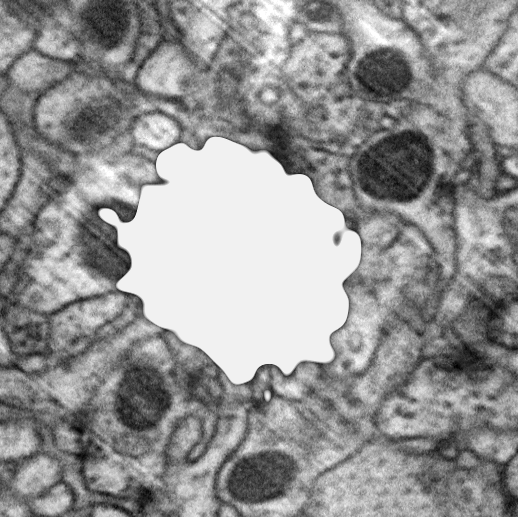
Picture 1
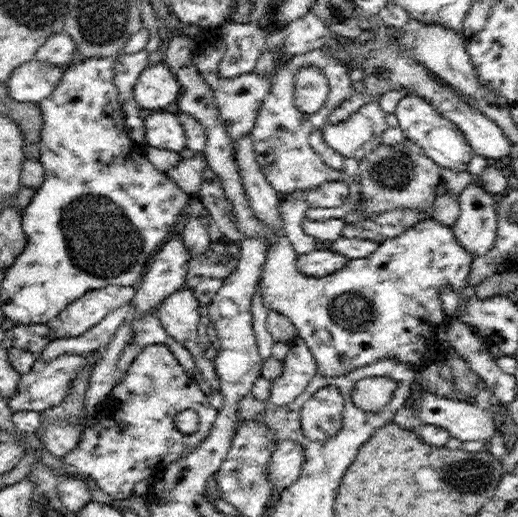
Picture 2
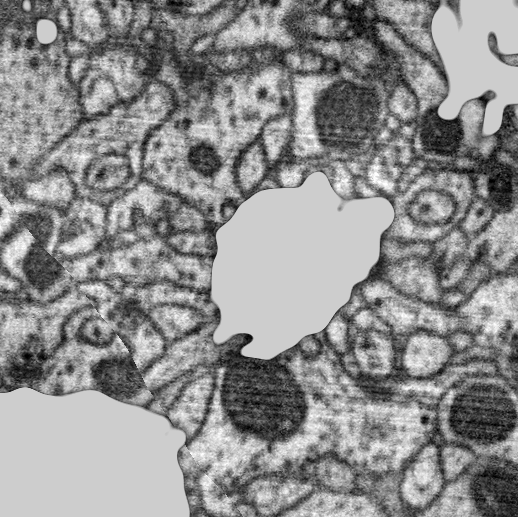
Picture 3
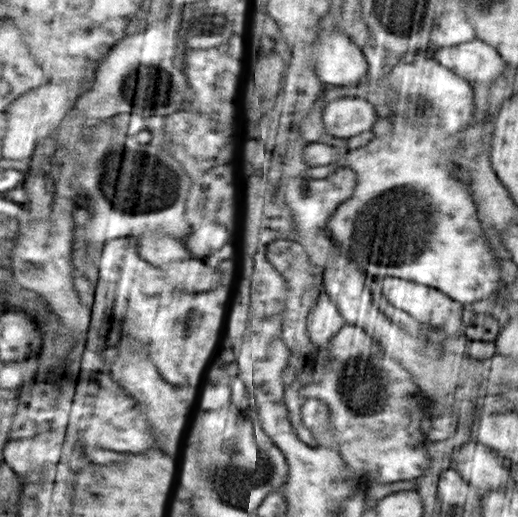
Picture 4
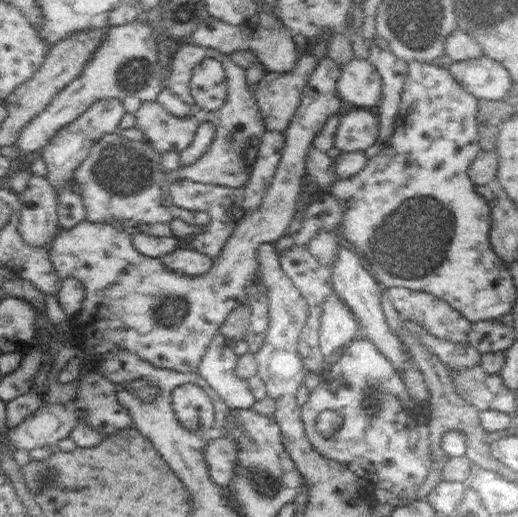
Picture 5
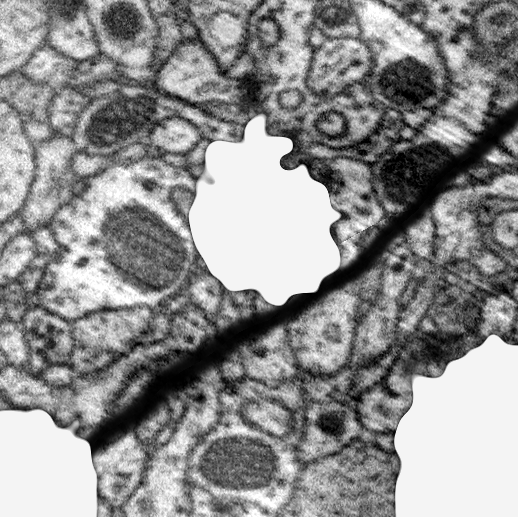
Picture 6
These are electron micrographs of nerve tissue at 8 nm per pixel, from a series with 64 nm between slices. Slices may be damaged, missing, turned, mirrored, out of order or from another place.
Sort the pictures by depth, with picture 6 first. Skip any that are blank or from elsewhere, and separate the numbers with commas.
6, 1, 4, 3, 5, 2

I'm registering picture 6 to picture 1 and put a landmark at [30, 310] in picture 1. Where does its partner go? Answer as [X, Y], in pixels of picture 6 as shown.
[50, 317]

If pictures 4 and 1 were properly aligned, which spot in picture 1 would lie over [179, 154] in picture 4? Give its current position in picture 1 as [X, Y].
[358, 139]

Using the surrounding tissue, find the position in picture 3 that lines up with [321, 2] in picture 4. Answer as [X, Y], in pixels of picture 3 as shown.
[488, 338]

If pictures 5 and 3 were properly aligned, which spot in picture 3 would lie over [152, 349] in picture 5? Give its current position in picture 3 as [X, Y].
[165, 136]

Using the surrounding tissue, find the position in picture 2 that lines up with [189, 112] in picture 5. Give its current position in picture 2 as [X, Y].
[328, 112]

